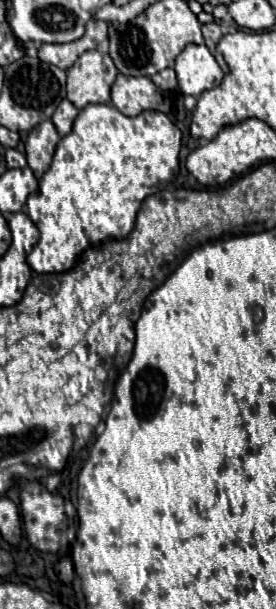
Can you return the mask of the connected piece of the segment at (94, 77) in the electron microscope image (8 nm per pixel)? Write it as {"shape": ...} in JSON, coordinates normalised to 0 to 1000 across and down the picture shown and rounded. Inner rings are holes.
{"shape":[[[322,82],[243,115],[243,164],[286,181],[315,171],[395,171],[417,125],[424,112],[402,92],[359,82]]]}

